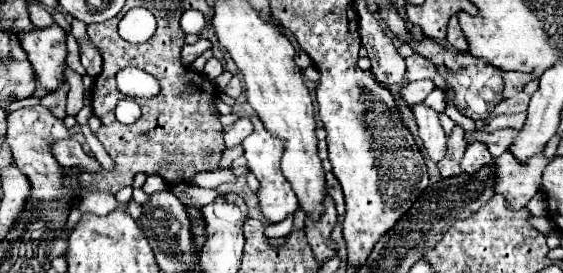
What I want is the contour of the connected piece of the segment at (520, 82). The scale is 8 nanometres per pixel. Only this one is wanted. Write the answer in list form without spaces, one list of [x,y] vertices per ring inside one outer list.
[[[503,73],[503,79],[505,79],[505,91],[503,95],[505,97],[511,97],[519,91],[523,91],[523,87],[533,79],[529,73]]]

